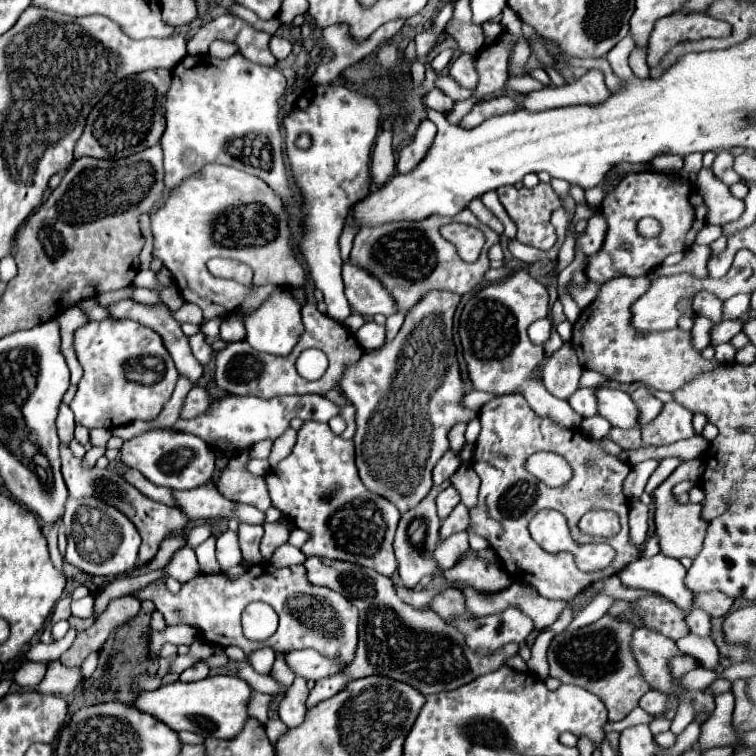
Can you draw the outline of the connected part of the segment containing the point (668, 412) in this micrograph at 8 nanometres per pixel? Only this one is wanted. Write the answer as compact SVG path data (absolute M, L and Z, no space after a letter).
M676 402L664 404L660 416L642 430L644 442L652 446L664 446L692 436L694 436L692 412Z

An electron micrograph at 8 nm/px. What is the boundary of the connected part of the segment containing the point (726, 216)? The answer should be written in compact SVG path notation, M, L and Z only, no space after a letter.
M700 168L696 174L696 188L706 198L708 204L708 224L724 226L728 222L734 222L744 212L744 202L734 198L728 192L728 186L718 180L712 172L712 168Z

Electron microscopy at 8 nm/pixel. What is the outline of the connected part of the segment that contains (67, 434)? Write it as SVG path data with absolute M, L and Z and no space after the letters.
M60 404L60 412L56 418L56 428L58 428L58 436L62 444L68 444L72 440L72 432L74 432L74 416L72 410L68 408L68 404Z

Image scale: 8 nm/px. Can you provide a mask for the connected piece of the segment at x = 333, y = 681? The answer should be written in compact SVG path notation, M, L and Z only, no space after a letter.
M346 674L328 676L328 678L324 678L324 680L318 680L316 686L310 690L310 694L308 694L308 698L306 698L306 710L314 708L318 702L322 702L322 700L338 694L338 692L346 686L346 682L350 682L350 678L348 678Z

